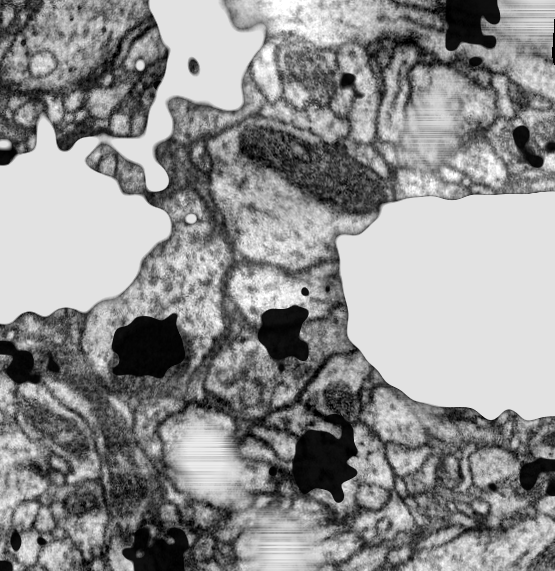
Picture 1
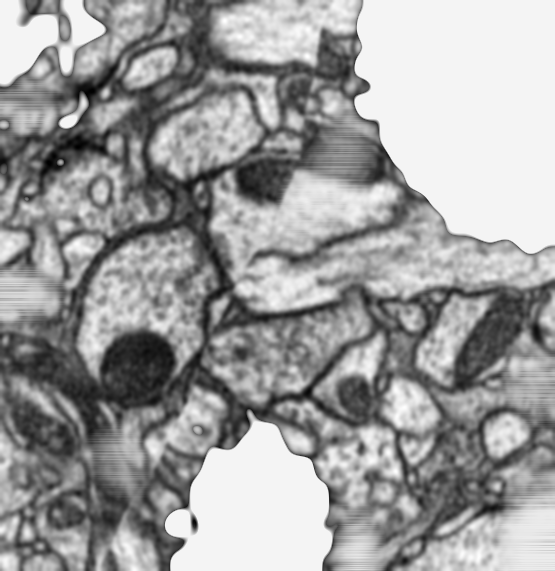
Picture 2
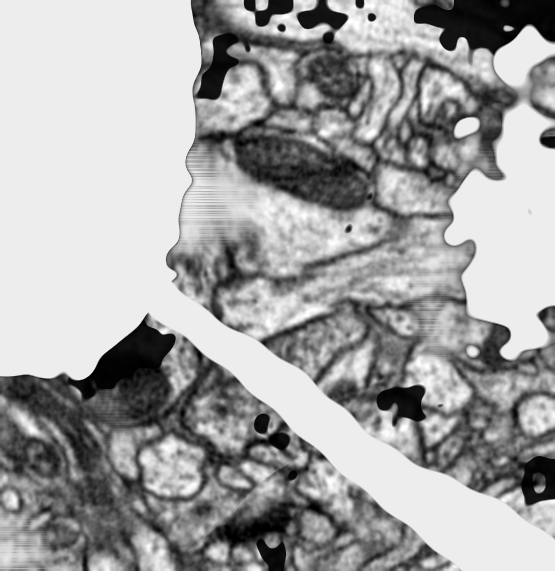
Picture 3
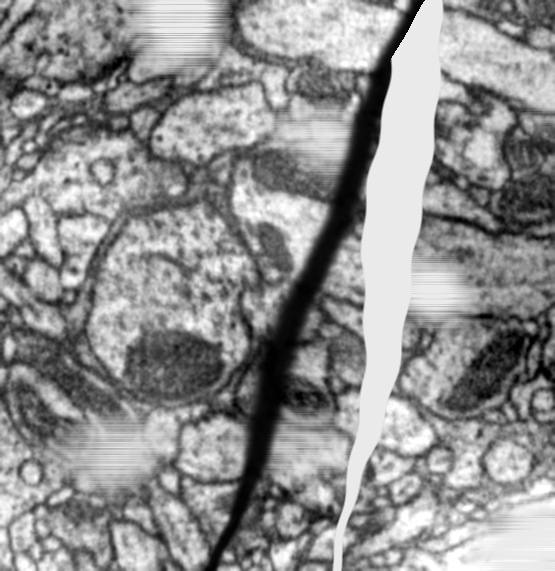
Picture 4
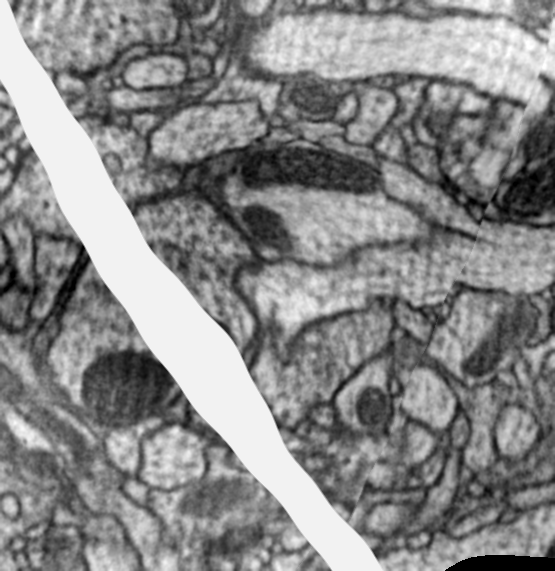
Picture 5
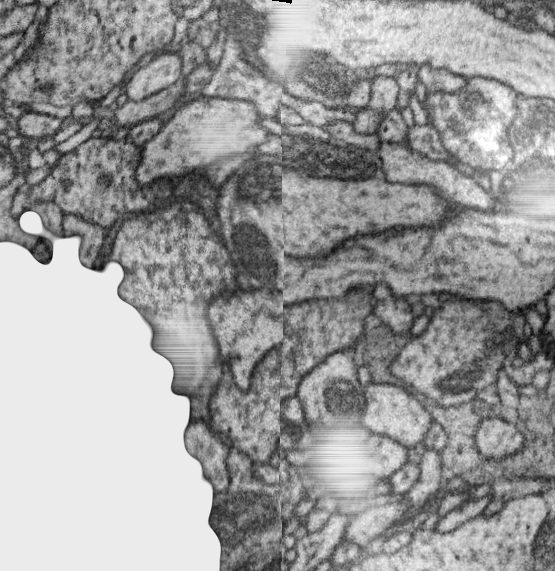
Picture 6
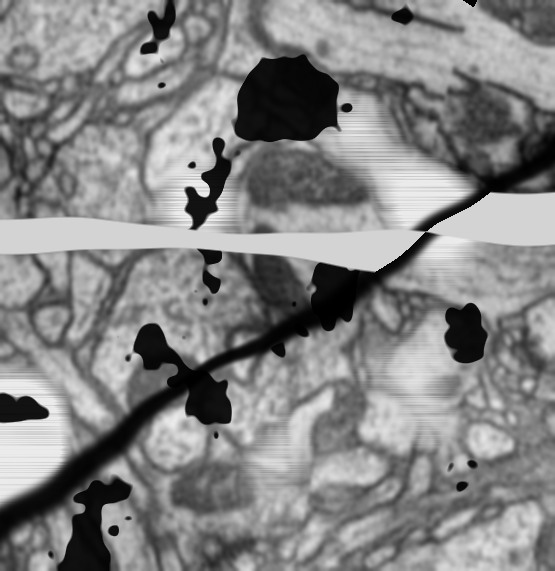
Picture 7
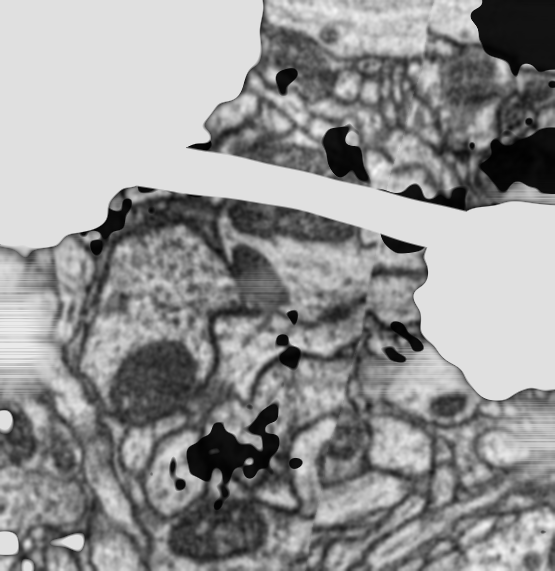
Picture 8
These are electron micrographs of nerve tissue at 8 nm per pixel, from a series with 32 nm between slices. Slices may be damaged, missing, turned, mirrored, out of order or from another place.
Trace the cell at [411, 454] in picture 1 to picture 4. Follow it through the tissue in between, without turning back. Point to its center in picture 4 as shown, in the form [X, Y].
[389, 466]

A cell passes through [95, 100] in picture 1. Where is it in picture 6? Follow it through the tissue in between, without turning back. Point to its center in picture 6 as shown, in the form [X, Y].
[128, 115]

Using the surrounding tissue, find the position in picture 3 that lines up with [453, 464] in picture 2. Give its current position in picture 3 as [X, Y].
[483, 439]

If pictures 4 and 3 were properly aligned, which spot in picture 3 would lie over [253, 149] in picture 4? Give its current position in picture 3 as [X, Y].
[240, 135]

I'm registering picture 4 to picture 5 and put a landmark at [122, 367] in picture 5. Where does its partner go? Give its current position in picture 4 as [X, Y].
[172, 345]

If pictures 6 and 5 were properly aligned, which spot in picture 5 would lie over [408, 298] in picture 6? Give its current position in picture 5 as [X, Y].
[423, 310]

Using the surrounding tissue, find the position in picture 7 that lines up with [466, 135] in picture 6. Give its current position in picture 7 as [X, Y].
[474, 143]

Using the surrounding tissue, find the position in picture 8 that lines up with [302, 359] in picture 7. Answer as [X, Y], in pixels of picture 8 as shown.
[299, 385]

